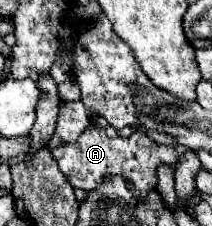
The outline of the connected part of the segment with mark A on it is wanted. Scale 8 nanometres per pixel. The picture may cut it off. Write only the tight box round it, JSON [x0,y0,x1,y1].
[51,127,177,199]

